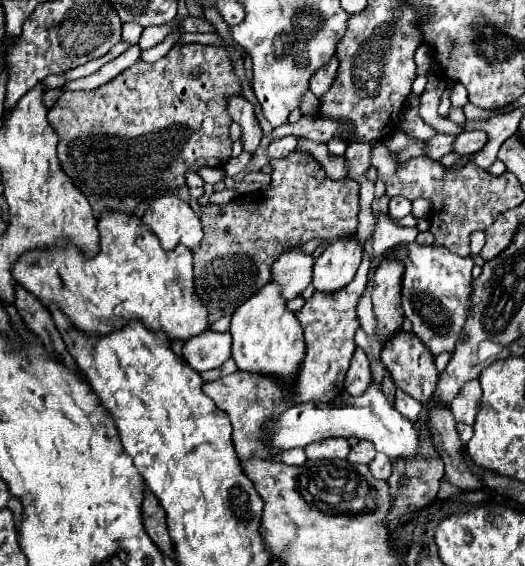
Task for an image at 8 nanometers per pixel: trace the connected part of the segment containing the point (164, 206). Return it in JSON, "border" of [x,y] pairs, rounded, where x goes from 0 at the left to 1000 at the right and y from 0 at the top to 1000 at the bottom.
{"border":[[[333,345],[291,352],[276,369],[269,390],[303,419],[314,443],[326,443],[337,433],[371,440],[387,422],[379,383],[360,366],[360,359],[337,352]]]}

